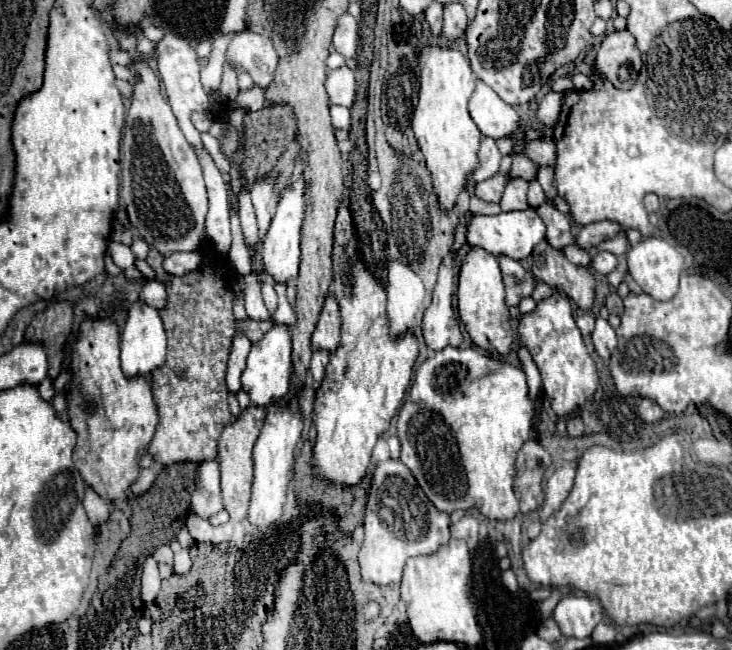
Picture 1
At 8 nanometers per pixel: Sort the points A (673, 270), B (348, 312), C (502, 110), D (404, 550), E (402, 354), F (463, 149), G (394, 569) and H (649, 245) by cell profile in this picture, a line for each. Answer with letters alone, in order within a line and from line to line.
A H
B E
C
D G
F

